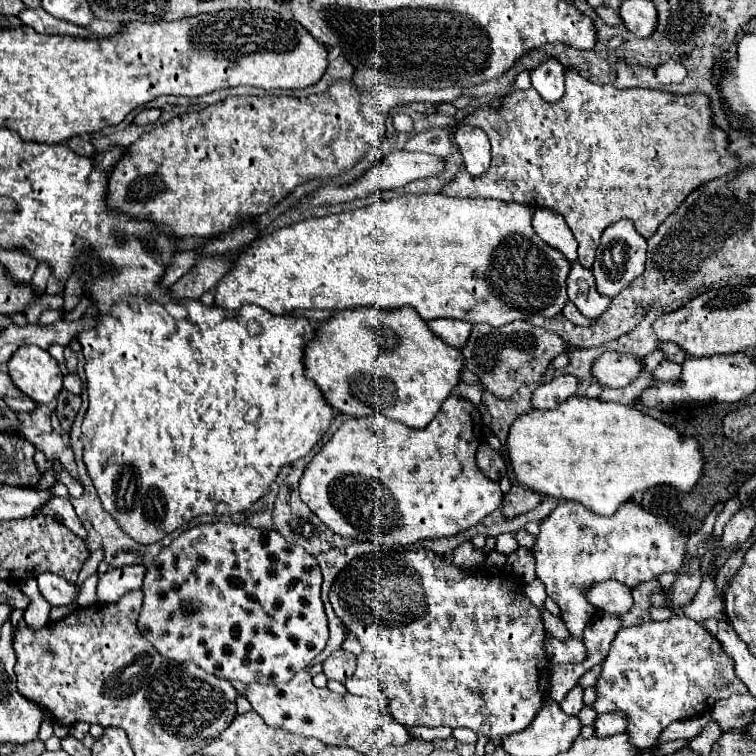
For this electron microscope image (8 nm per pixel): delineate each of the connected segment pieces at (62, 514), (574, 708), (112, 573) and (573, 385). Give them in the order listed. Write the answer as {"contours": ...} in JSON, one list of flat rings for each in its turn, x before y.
{"contours":[[[53,498,47,502,45,508,39,510,41,514,45,516,51,516,51,518,57,518,59,522,63,522,73,534,81,536,83,540,87,540,87,530,83,528,79,516,75,514,75,508,71,506,71,502,67,498]],[[575,686,571,692,569,692,569,696,567,696,567,700,563,702,563,704,559,704,567,714,577,714,581,708,583,708,583,688,581,686]],[[141,564,135,566,123,566,123,568,111,568,99,578,97,596,101,602,117,602,123,594,131,590,139,590,143,584,145,568]],[[557,376,551,382,539,384,533,390,533,408,535,410,555,410,561,402,565,402,569,396,575,394,579,386,579,380,575,376]]]}

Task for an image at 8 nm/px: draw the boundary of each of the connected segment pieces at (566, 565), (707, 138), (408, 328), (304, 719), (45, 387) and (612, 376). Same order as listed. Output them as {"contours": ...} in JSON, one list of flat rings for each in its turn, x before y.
{"contours":[[[561,502,541,524,541,532,531,552,537,562,537,578,545,584,547,596,561,608,561,618,571,636,581,638,589,618,595,614,595,606,591,606,583,594,583,590,589,584,603,580,617,580,627,586,637,586,645,580,655,580,663,572,679,572,679,574,695,572,699,568,699,558,685,562,685,544,687,538,677,528,669,526,665,518,653,516,633,502,625,502,623,506,619,506,619,510,613,516,595,514,593,510,587,510,579,502]],[[577,70,565,72,565,94,553,104,545,102,535,88,515,90,503,100,499,110,487,104,473,110,465,120,487,132,493,148,493,162,479,178,469,176,467,170,461,168,455,182,445,186,441,194,535,204,535,208,549,208,565,216,579,242,579,262,585,268,591,268,601,234,609,224,629,218,635,222,637,232,649,238,695,188,739,166,739,156,727,150,727,132,713,124,711,98,705,94,671,94,647,88,619,90,611,84,601,86,589,82,579,76]],[[403,306,399,310,375,310,353,308,335,312,333,318,323,322,319,336,305,348,305,374,317,382,325,400,335,412,349,416,373,416,383,414,391,420,403,422,411,428,427,426,439,412,445,398,461,380,463,354,459,348,447,346,441,338,431,334,427,322,419,318,415,310]],[[301,670,287,684,279,686,265,686,257,682,247,684,245,696,251,702,253,710,257,714,263,714,263,720,269,726,279,726,299,736,313,736,331,746,349,746,361,754,371,754,377,748,377,732,379,748,385,748,389,744,407,744,411,740,411,734,391,718,388,710,389,700,377,682,359,680,351,676,347,678,345,688,347,694,343,696,331,692,329,688,317,688,311,682,311,674,307,670]],[[21,346,9,358,7,368,11,382,37,404,51,402,63,390,57,360,37,346]],[[603,352,591,366,591,376,601,382,601,386,625,388,641,372,641,362,637,356,621,352]]]}

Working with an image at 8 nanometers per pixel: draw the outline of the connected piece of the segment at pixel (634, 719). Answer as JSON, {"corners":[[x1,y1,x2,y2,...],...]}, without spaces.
{"corners":[[675,614,663,622,643,622,617,632,611,650,601,664,597,678,597,700,593,710,623,712,627,716,627,736,639,750,651,748,659,734,675,720,705,714,713,702,731,694,749,694,737,678,731,656,703,624]]}

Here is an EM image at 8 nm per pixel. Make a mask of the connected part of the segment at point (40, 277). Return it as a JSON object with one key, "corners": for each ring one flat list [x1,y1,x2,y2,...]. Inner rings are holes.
{"corners":[[40,262,31,280,31,285,37,292,43,293,45,291,47,281,51,276,51,269,45,262]]}

